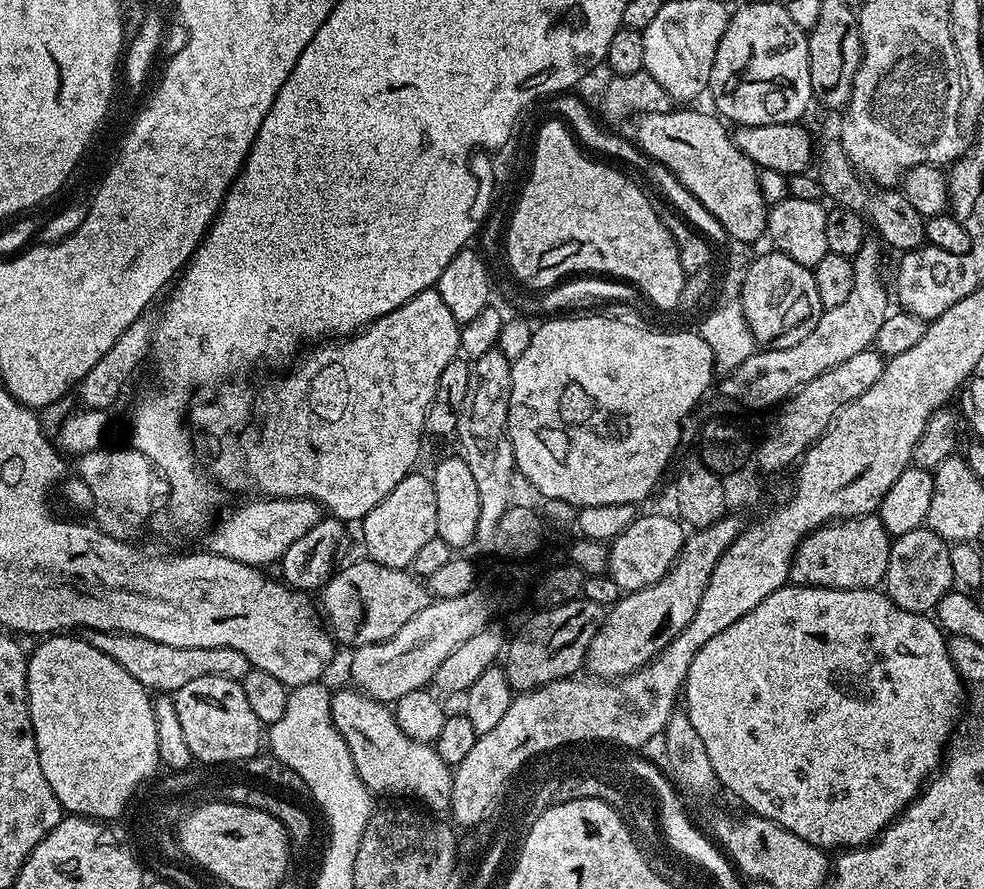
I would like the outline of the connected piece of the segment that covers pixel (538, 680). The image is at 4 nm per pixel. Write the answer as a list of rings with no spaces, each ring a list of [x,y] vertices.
[[[583,598],[571,600],[557,608],[545,607],[540,611],[544,612],[530,617],[524,629],[513,640],[511,637],[506,648],[506,659],[502,667],[516,694],[533,692],[535,688],[555,680],[575,677],[579,673],[576,671],[585,667],[588,647],[594,642],[596,631],[604,623],[606,615],[605,609]]]

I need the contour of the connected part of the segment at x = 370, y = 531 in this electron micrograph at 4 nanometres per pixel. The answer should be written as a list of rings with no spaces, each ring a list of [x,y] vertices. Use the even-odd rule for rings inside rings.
[[[420,470],[408,473],[370,514],[366,514],[359,525],[360,532],[364,535],[364,548],[367,559],[375,564],[381,564],[387,568],[411,569],[414,557],[418,555],[418,549],[430,538],[436,535],[438,526],[438,505],[434,495],[431,475],[423,476]]]

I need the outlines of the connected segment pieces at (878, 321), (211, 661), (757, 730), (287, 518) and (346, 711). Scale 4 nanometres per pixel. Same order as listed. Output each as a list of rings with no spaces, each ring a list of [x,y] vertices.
[[[868,238],[865,239],[862,250],[858,250],[858,254],[852,260],[854,290],[850,290],[846,302],[842,302],[839,306],[833,308],[823,309],[820,313],[818,326],[813,332],[806,334],[806,338],[802,338],[802,342],[794,342],[794,346],[789,348],[766,348],[753,352],[750,358],[746,358],[746,362],[742,362],[742,366],[738,366],[738,370],[727,373],[721,379],[724,380],[720,384],[721,394],[730,403],[737,404],[740,408],[773,407],[772,409],[775,409],[787,400],[795,389],[802,387],[806,382],[810,382],[810,378],[818,378],[818,374],[838,366],[838,362],[846,362],[846,358],[854,358],[854,354],[862,354],[862,350],[872,348],[876,343],[878,329],[882,327],[884,319],[890,315],[890,307],[888,308],[890,292],[889,289],[888,292],[884,289],[884,284],[880,281],[880,248],[882,249],[882,244],[879,239]]]
[[[93,632],[87,633],[86,639],[94,650],[102,650],[130,678],[148,689],[152,694],[175,694],[182,690],[182,686],[194,682],[194,678],[207,676],[225,676],[231,680],[243,681],[250,670],[246,654],[239,650],[230,650],[230,646],[166,646],[166,642],[150,642],[150,638],[138,638],[121,632]]]
[[[785,586],[778,590],[774,590],[774,594],[762,598],[762,602],[758,602],[758,606],[754,606],[754,610],[750,610],[750,614],[738,618],[738,622],[734,622],[734,626],[726,626],[726,630],[722,630],[722,634],[717,634],[716,637],[710,638],[710,642],[706,642],[706,646],[702,646],[702,650],[698,650],[698,654],[694,654],[694,662],[690,662],[688,676],[684,679],[682,704],[690,718],[690,726],[694,726],[694,730],[698,730],[698,738],[702,738],[702,746],[706,746],[706,758],[710,758],[710,766],[714,770],[714,774],[716,775],[721,789],[723,787],[729,788],[729,790],[748,807],[745,809],[747,809],[749,813],[757,816],[765,816],[766,819],[782,825],[786,830],[798,834],[798,838],[806,838],[806,842],[810,842],[814,846],[818,846],[825,850],[833,850],[832,848],[836,848],[835,850],[847,850],[849,848],[858,848],[865,844],[872,843],[872,841],[916,799],[918,793],[923,789],[924,785],[928,783],[933,773],[941,767],[942,757],[946,752],[944,743],[947,742],[948,735],[952,732],[952,723],[960,716],[960,699],[964,696],[964,688],[966,689],[965,681],[961,679],[958,670],[954,670],[954,662],[950,662],[948,642],[945,633],[935,619],[929,618],[927,615],[918,612],[907,612],[906,610],[902,610],[888,595],[876,588],[813,588],[811,586]]]
[[[252,498],[249,504],[228,512],[220,521],[211,525],[212,533],[208,536],[207,551],[222,558],[234,558],[234,562],[248,564],[252,568],[263,569],[264,564],[275,565],[314,526],[322,519],[322,509],[317,500],[310,498]]]
[[[347,687],[341,692],[338,690],[332,692],[332,721],[334,726],[338,730],[338,734],[342,734],[346,746],[350,750],[350,758],[354,758],[358,778],[362,778],[362,782],[368,787],[369,792],[373,794],[383,792],[385,797],[394,798],[394,790],[412,788],[412,784],[416,782],[412,778],[412,776],[416,776],[416,770],[428,770],[428,762],[434,758],[436,753],[435,747],[422,742],[414,742],[414,738],[402,734],[393,709],[389,705],[380,703],[373,696],[367,696],[366,693],[355,687]]]

